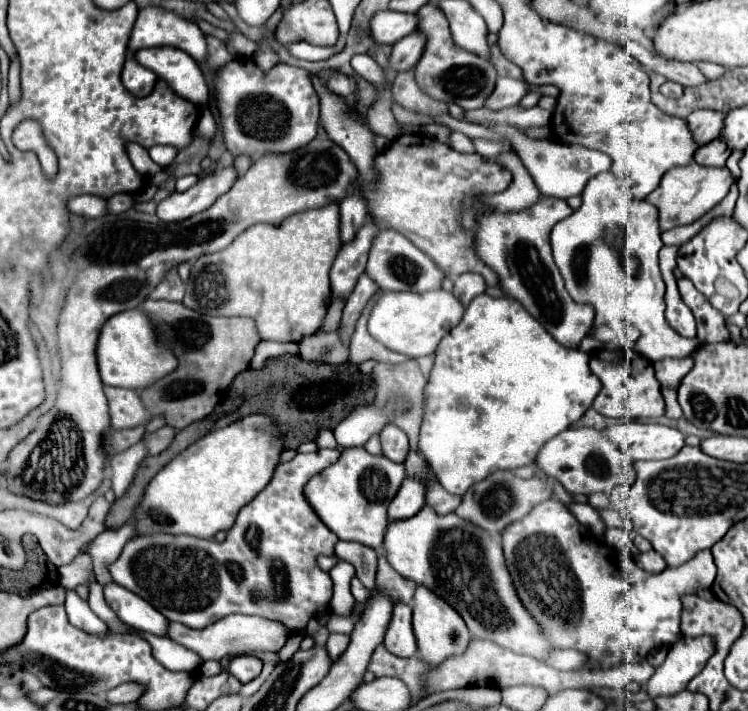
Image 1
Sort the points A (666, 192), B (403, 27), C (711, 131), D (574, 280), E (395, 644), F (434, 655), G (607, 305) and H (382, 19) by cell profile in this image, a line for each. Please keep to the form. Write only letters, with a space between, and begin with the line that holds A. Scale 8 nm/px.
A
B H
C
D G
E
F

